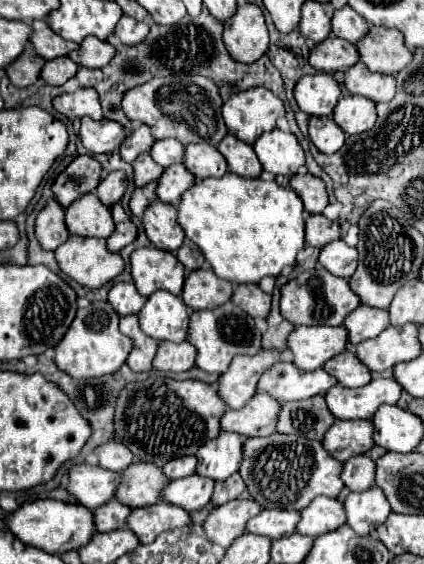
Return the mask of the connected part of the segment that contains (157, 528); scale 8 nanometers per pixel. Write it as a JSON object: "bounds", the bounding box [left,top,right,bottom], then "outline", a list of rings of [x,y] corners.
{"bounds":[128,500,192,544],"outline":[[[164,500],[154,506],[134,508],[128,518],[128,528],[136,532],[142,544],[152,544],[160,534],[184,526],[192,526],[190,512]]]}

